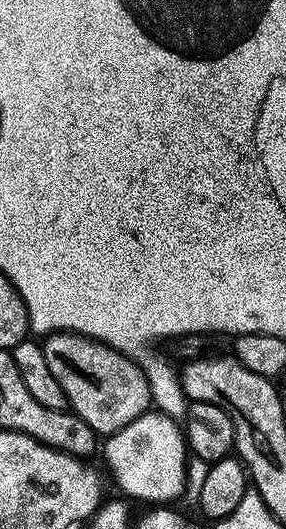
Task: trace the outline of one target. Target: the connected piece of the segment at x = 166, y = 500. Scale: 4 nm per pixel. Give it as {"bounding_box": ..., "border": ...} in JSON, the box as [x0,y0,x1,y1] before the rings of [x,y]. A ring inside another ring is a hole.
{"bounding_box":[102,410,188,504],"border":[[[148,410],[140,418],[130,422],[124,430],[118,430],[116,435],[107,437],[102,444],[103,450],[123,495],[148,502],[147,504],[170,504],[185,493],[188,449],[185,435],[173,417]]]}

